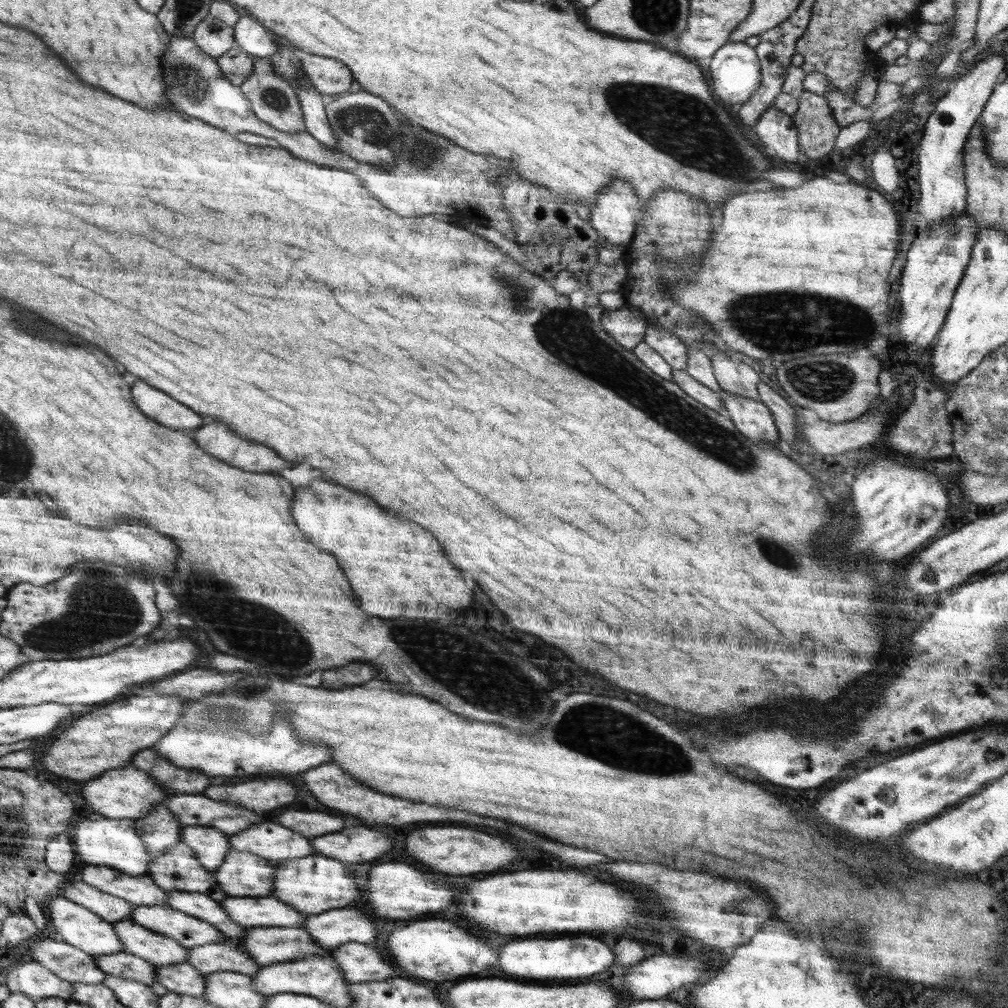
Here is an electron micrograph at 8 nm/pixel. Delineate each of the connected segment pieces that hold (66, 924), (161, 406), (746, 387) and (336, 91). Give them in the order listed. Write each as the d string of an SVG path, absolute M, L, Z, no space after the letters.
M58 896L56 900L50 902L50 906L45 910L46 918L52 924L54 932L72 946L94 955L111 955L123 950L123 941L119 939L118 932L115 932L114 923L100 918L94 912L76 904L65 897Z
M132 384L132 396L136 396L136 404L140 404L140 412L152 416L152 420L160 420L160 424L168 424L170 428L180 431L195 430L204 425L204 417L195 410L176 402L168 394L144 384Z
M716 352L710 355L711 364L720 388L730 394L747 396L760 401L757 384L760 380L760 372L756 372L752 366L746 363L732 360L724 352Z
M308 55L301 61L307 79L322 95L341 96L349 92L355 76L341 60Z

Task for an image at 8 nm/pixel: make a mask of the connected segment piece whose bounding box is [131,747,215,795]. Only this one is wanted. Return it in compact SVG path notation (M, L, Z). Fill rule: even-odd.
M151 747L138 752L132 759L131 765L148 773L166 793L202 794L206 788L215 784L210 775L172 765L170 761L162 759Z

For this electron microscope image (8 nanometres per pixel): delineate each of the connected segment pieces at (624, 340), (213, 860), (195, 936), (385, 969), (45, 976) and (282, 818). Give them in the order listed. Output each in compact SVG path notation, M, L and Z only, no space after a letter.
M628 304L616 311L605 311L601 324L623 348L631 351L643 343L648 327L644 314Z
M184 826L181 842L195 852L196 860L204 868L214 871L232 850L230 840L231 836L220 832L219 829Z
M137 906L130 920L164 936L170 936L186 948L225 942L227 936L214 924L164 906Z
M344 943L331 950L331 957L339 964L344 978L359 983L400 977L382 951L364 943Z
M36 961L22 962L6 976L6 988L12 993L24 993L34 1000L60 997L71 1000L72 983L56 976L49 968Z
M288 808L288 810L290 812L278 815L274 822L304 837L316 838L330 832L338 832L346 826L344 818L322 814L320 811L294 810L293 808Z

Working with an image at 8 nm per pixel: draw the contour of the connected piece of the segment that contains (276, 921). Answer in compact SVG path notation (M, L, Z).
M272 897L224 898L220 907L244 927L300 927L307 915Z

